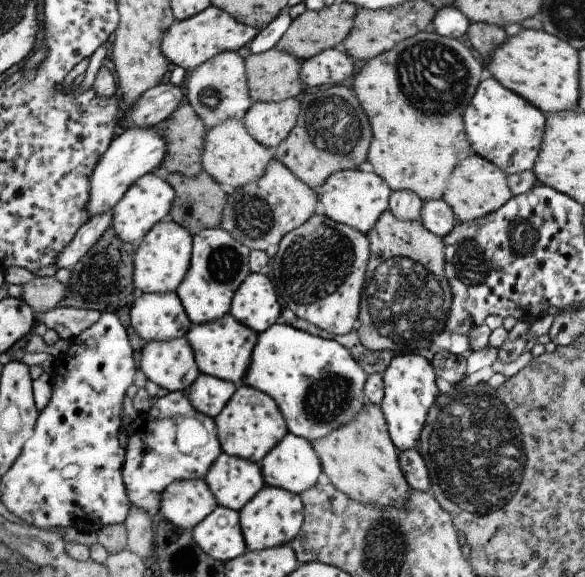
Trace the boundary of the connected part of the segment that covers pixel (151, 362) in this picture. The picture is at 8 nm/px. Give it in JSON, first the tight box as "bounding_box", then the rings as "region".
{"bounding_box":[139,337,200,392],"region":[[[183,337],[146,341],[139,351],[139,369],[146,379],[169,392],[183,392],[200,373]]]}

